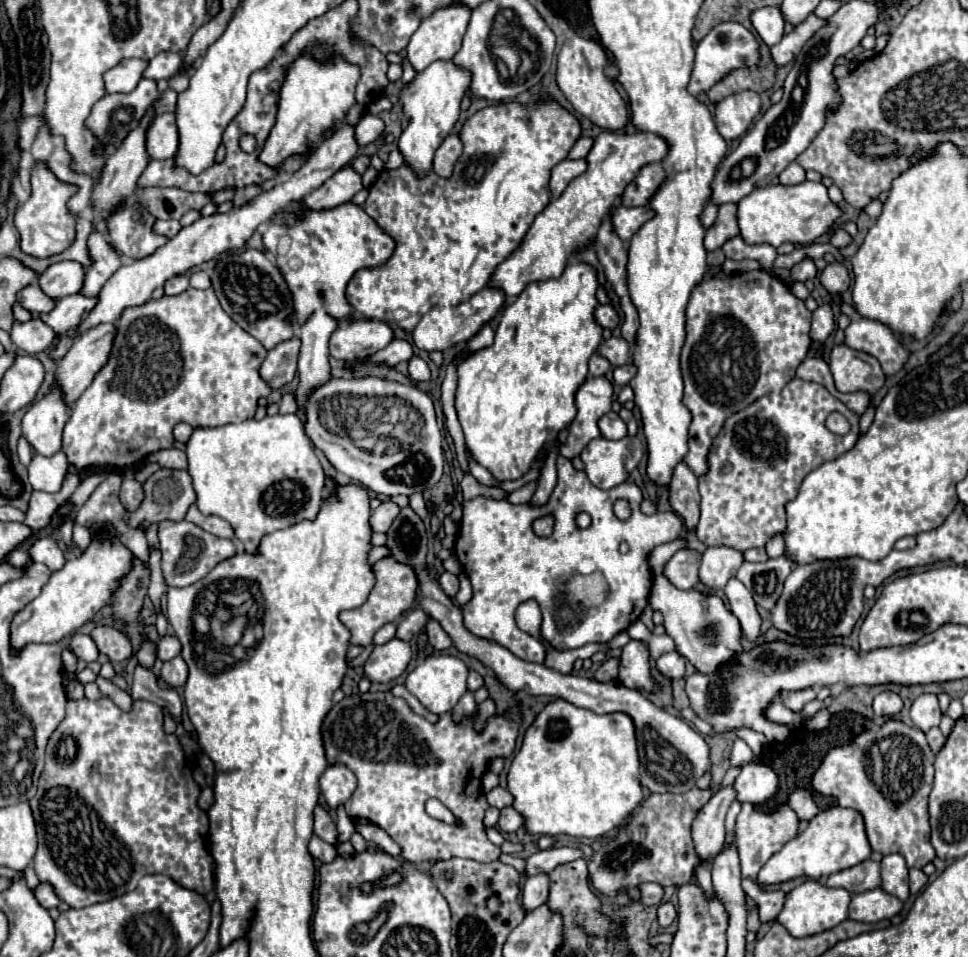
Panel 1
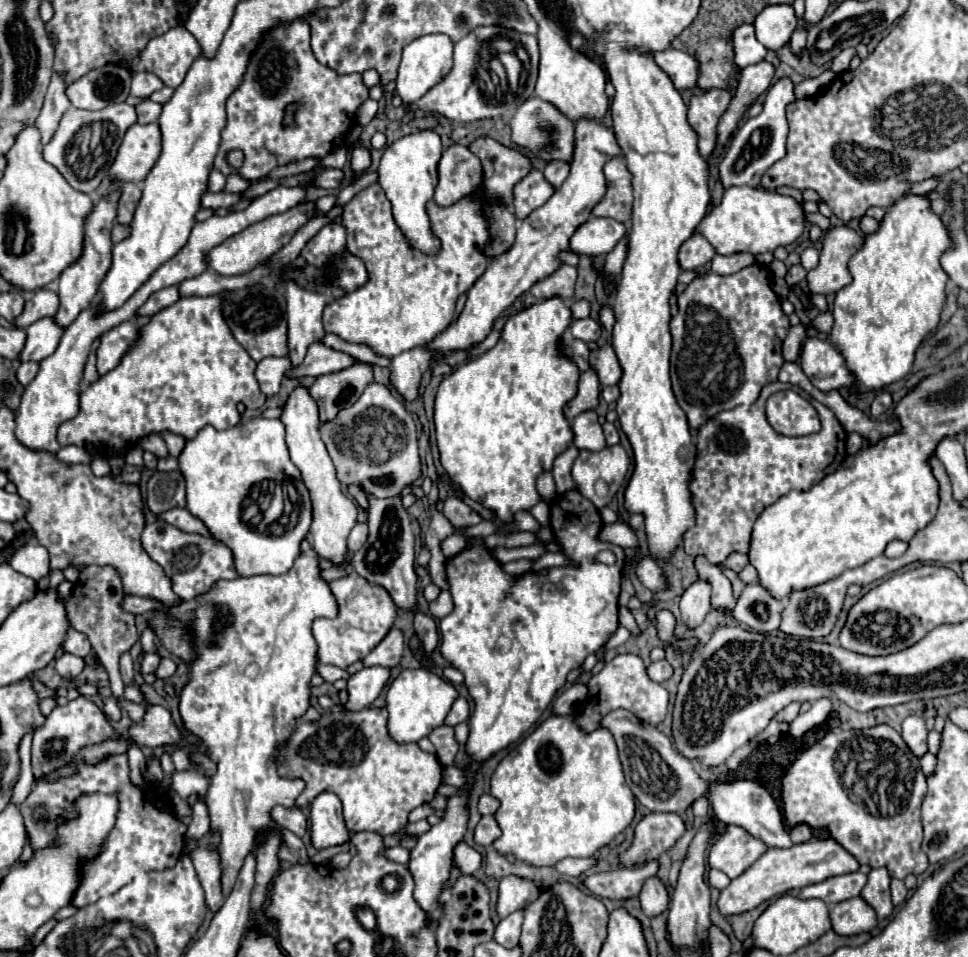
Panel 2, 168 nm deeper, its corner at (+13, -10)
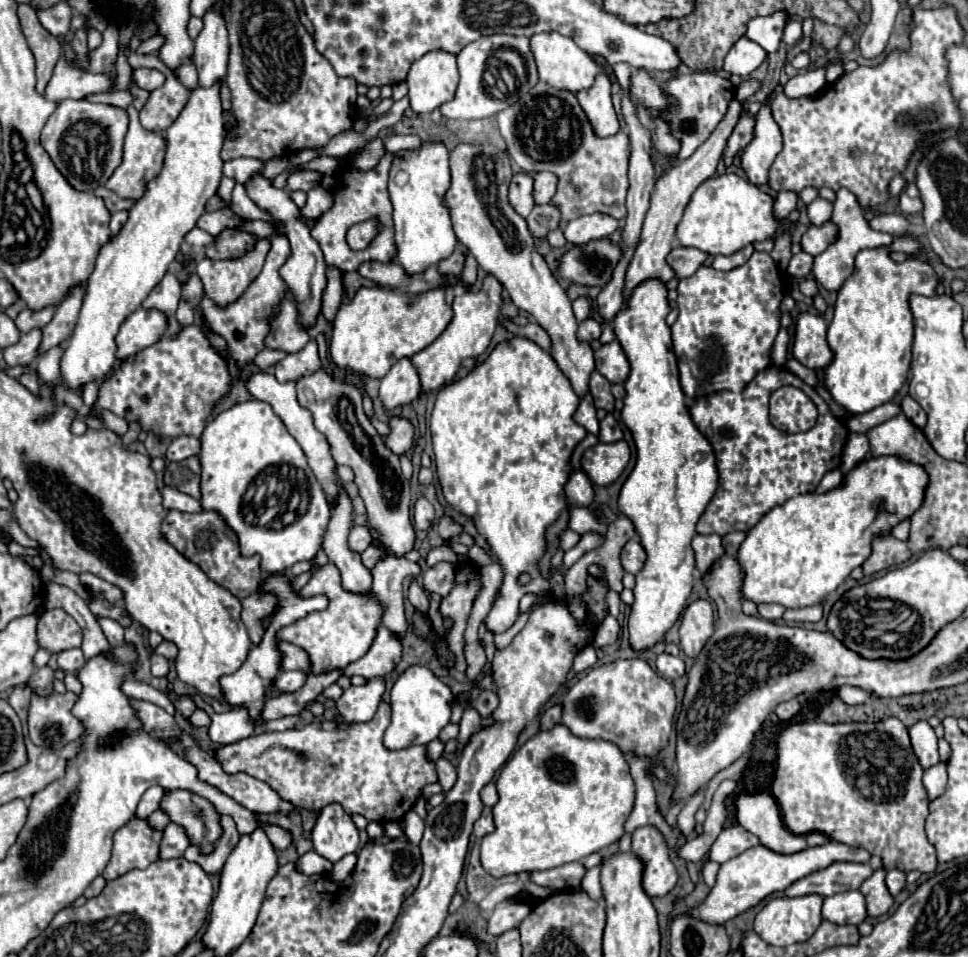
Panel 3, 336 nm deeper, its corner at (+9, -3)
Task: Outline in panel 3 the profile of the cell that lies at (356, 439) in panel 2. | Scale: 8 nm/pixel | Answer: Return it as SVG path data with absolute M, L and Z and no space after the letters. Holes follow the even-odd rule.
M394 417L394 419L390 421L390 427L392 427L392 435L386 437L388 447L390 447L396 455L406 453L406 451L412 447L414 427L412 427L412 425L408 423L408 419L404 419L404 417Z

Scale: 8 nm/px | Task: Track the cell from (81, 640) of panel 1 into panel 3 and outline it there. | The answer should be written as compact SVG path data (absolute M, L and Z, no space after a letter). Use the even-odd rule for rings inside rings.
M66 649L58 653L58 667L62 671L78 671L86 663L82 649Z

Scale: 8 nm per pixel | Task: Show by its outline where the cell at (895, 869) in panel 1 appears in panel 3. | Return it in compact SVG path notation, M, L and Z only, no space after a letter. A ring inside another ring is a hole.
M874 871L874 875L870 879L866 879L860 887L860 893L866 897L868 917L882 917L894 905L894 899L886 889L884 877L886 877L886 871Z

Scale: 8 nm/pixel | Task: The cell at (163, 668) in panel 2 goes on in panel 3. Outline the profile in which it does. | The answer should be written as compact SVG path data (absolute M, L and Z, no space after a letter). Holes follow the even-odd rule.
M162 641L154 651L156 651L158 655L166 657L166 659L176 659L176 655L178 655L178 647L176 647L172 641Z

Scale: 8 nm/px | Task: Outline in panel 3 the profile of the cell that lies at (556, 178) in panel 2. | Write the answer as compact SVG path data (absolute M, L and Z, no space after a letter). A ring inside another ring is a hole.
M544 171L534 175L534 205L544 205L556 193L556 175Z

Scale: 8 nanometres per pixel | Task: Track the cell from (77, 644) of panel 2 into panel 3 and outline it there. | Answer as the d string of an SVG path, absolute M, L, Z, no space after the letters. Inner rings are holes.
M48 609L38 619L38 647L48 649L50 653L60 653L64 649L80 647L82 633L76 621L62 609Z

